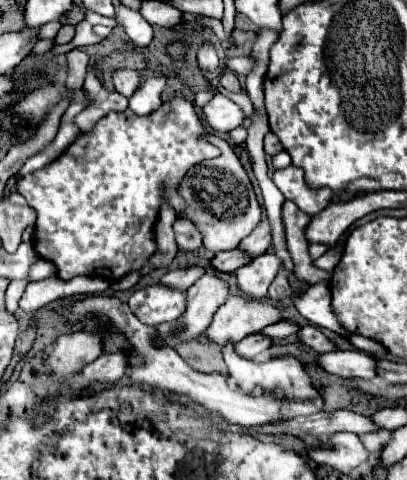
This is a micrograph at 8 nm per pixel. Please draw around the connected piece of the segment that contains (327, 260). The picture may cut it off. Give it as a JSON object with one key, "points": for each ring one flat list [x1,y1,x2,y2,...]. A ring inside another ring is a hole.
{"points":[[349,227,345,233,343,233,343,237,339,237,339,241,323,255,323,257,319,257,317,261,315,261,315,267,319,267,319,269,325,269,325,271,333,271,335,269,335,265,339,263,339,259,341,259,341,255,343,255,343,249,345,249,345,243,347,243,347,239,349,239,349,235,351,235,351,231,353,231,355,227]]}

